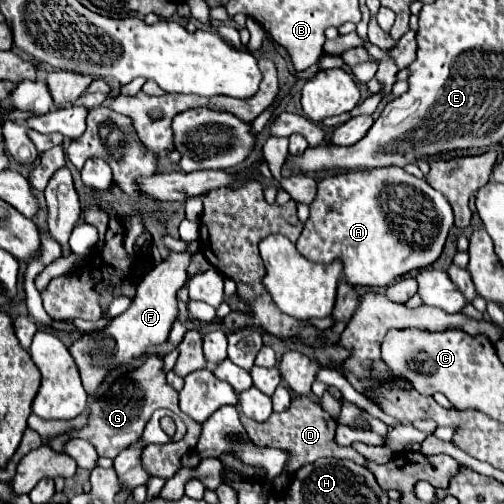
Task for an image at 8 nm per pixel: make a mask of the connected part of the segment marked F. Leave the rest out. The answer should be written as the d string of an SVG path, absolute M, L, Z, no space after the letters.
M190 241L188 251L184 253L170 251L170 255L162 263L154 265L150 273L142 279L132 305L124 313L114 317L104 329L86 331L80 335L80 339L70 343L70 355L74 357L78 365L78 371L88 395L94 395L100 389L100 385L104 383L110 371L114 371L120 365L142 359L148 351L152 351L154 347L162 345L168 339L172 323L176 321L176 315L178 315L176 291L184 285L184 279L188 275L186 273L188 263L198 251L200 251L198 241Z

